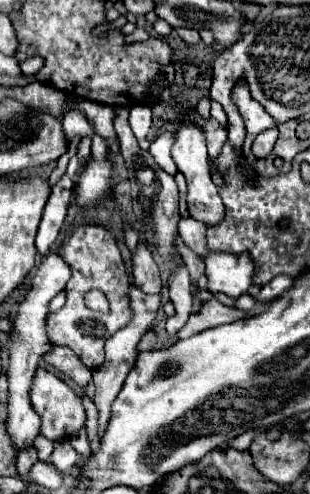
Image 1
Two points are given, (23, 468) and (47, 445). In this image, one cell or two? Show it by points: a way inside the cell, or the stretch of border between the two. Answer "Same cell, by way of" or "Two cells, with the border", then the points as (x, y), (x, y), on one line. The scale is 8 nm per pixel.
Two cells, with the border (32, 445), (38, 451), (39, 462)

